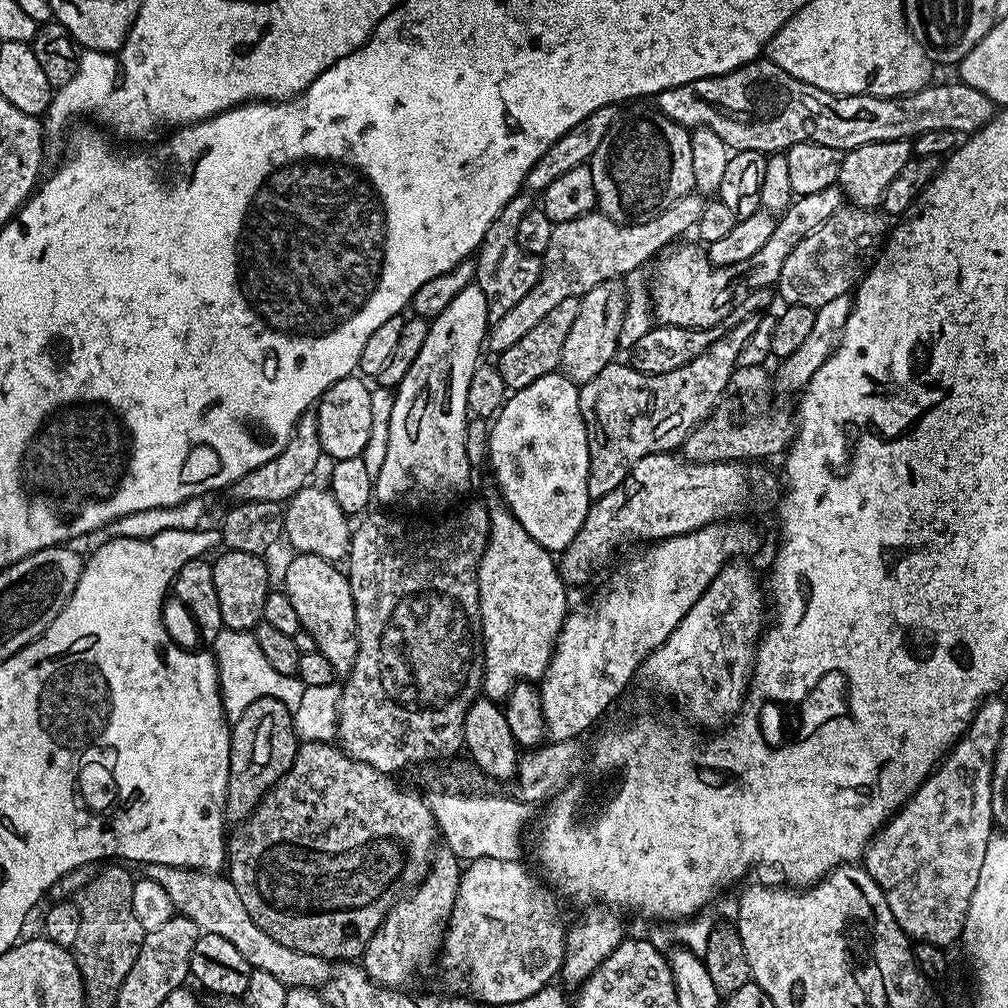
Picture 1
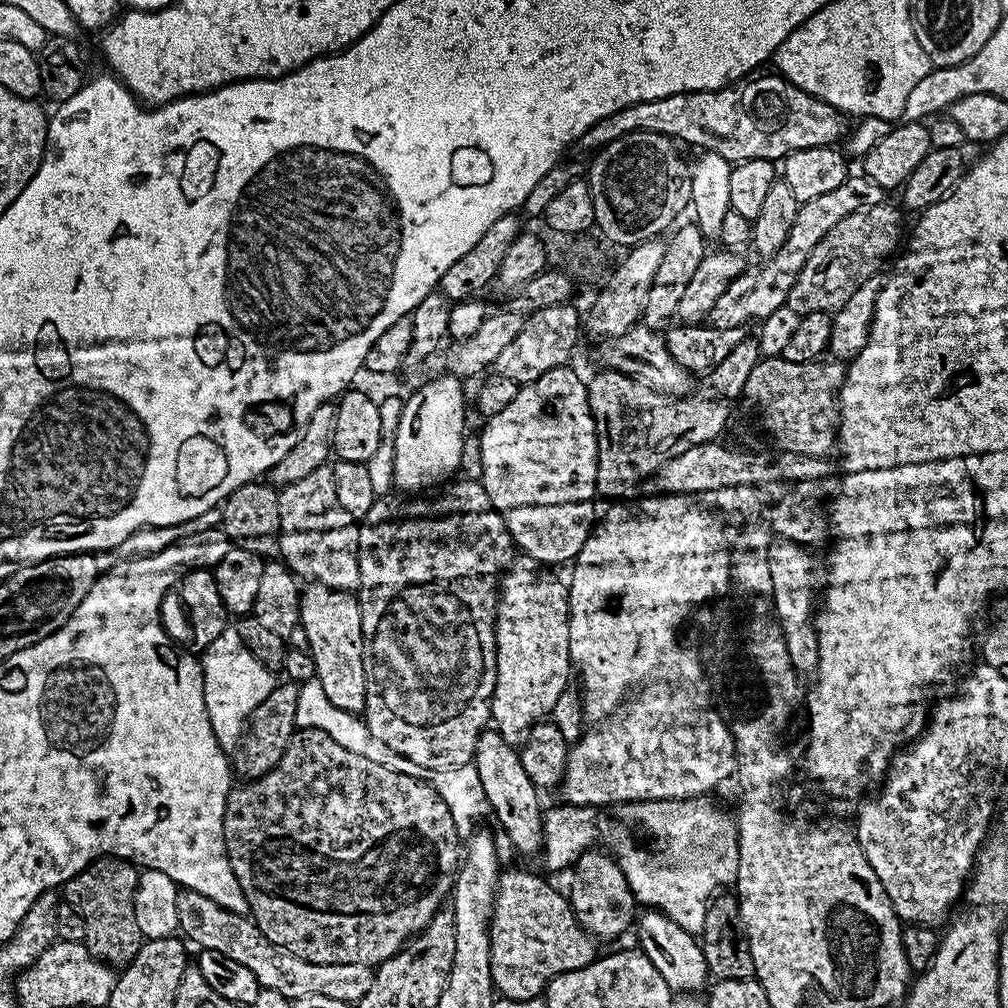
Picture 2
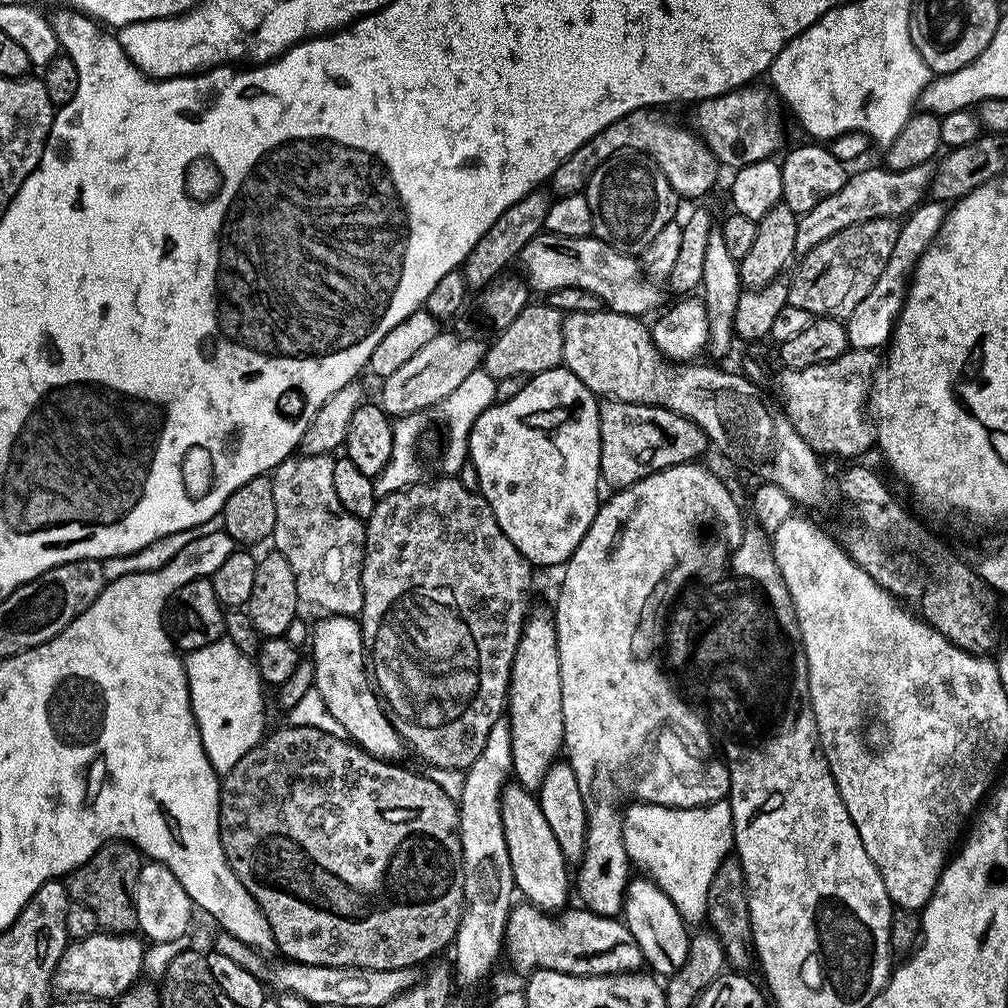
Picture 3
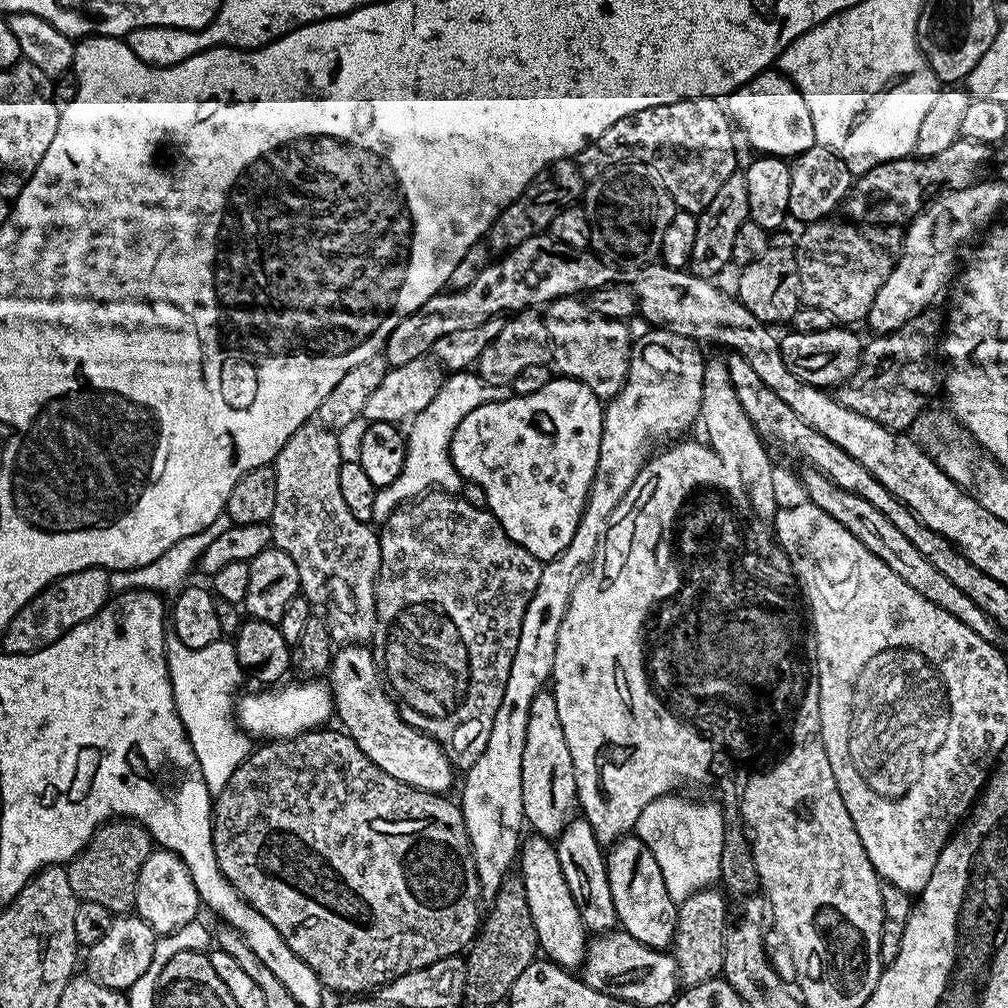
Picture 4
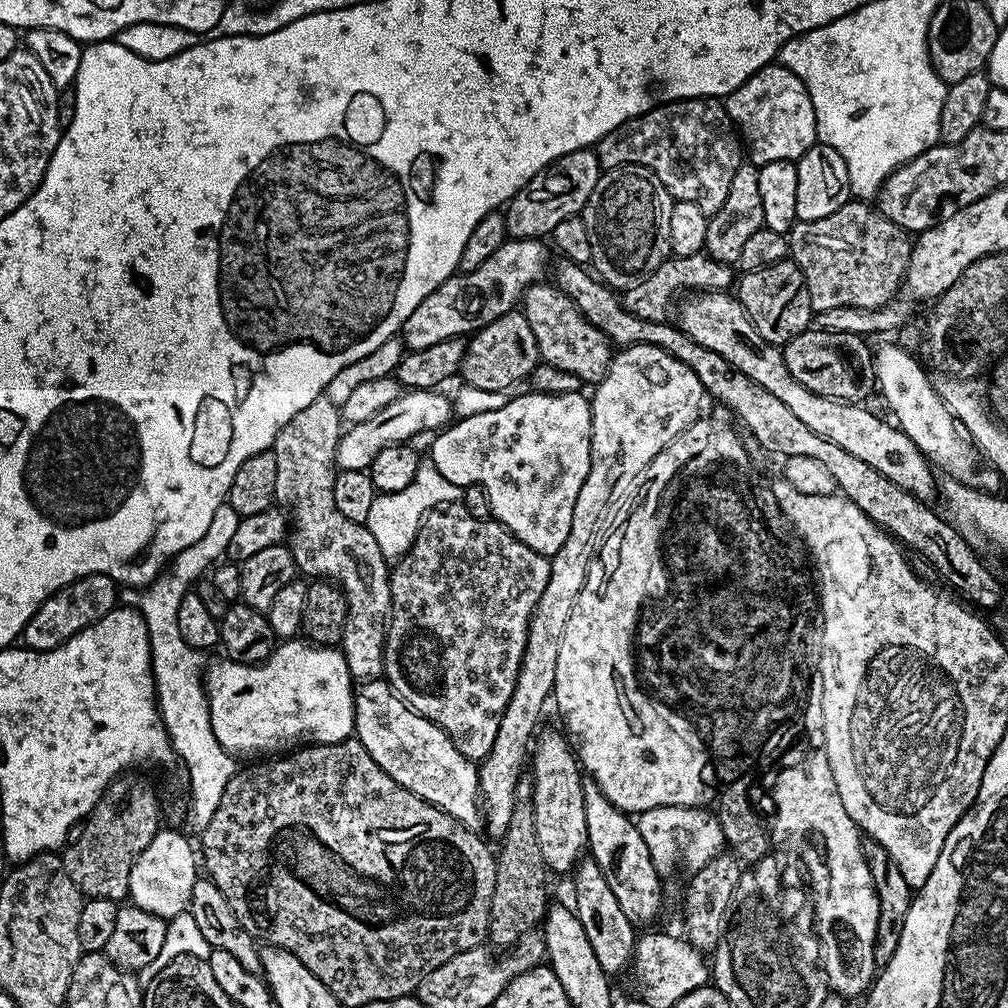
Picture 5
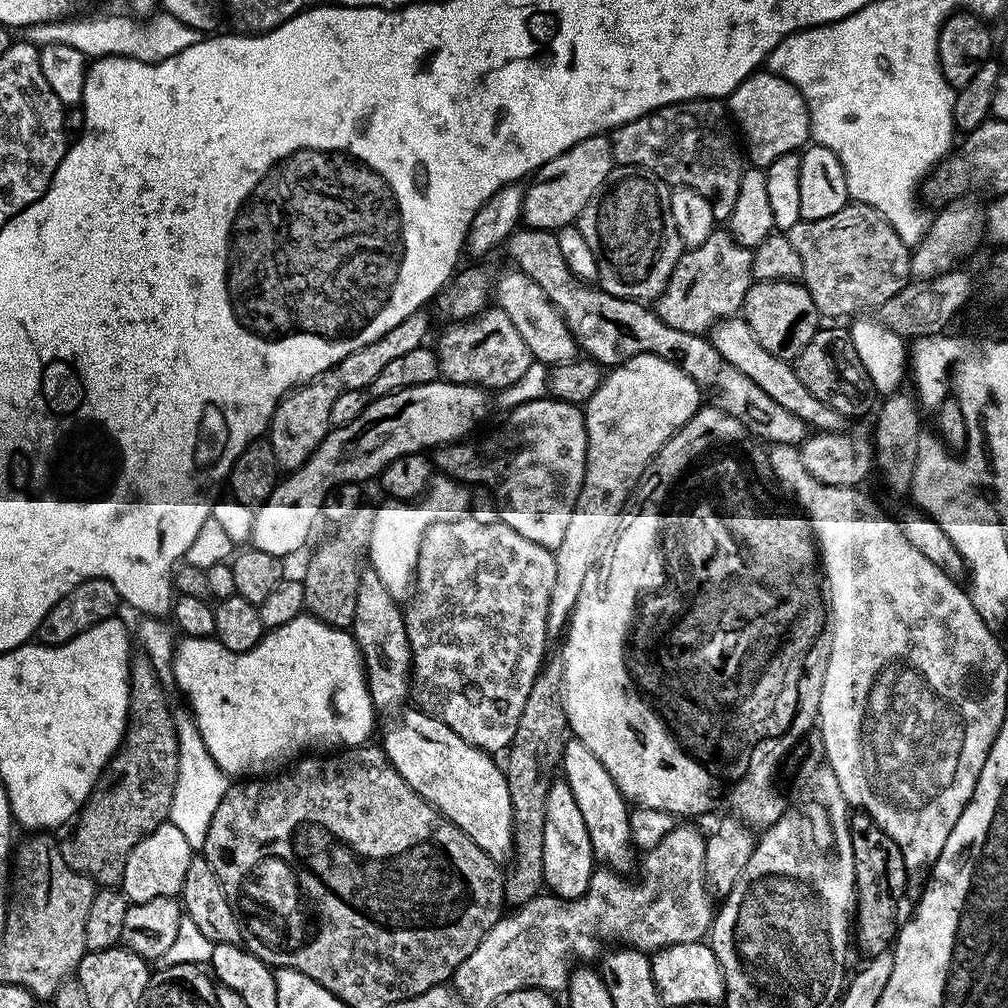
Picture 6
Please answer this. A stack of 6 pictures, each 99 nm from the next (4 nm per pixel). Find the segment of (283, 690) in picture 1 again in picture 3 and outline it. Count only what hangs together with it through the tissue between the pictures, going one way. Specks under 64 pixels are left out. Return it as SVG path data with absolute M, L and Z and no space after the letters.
M221 638L210 642L210 646L202 646L202 650L194 650L183 657L192 713L202 738L202 746L206 750L206 758L210 758L210 766L218 774L234 770L238 762L250 749L256 747L266 735L264 728L264 691L266 685L260 678L260 671L256 668L253 657L248 656L234 642Z

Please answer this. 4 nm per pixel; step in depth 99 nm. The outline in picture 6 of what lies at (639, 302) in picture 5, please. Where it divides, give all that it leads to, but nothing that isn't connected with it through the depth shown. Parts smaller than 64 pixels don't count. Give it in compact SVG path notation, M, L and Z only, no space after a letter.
M717 230L702 242L702 246L689 248L681 256L670 282L664 288L664 293L656 297L654 311L666 326L674 326L674 330L707 333L722 320L731 320L744 307L744 299L753 284L752 279L752 249L743 248L732 233L727 230Z

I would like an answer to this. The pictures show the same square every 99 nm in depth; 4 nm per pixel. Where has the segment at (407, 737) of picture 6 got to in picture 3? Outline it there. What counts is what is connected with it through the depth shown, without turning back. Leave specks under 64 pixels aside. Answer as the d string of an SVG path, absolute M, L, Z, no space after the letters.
M325 615L320 619L324 620L314 624L310 632L310 659L316 675L314 688L326 702L330 714L345 727L346 737L351 743L380 760L395 761L396 755L405 751L406 745L388 720L384 705L374 691L359 623L350 616Z

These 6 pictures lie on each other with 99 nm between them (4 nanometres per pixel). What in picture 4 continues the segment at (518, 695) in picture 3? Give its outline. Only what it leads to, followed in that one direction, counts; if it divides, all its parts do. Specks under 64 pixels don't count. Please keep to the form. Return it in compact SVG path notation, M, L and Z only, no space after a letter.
M541 690L534 702L530 702L530 718L526 721L526 750L522 750L522 810L527 827L532 827L535 835L549 838L559 836L578 812L574 762L570 762L570 746L566 746L566 734L558 718L558 702L548 690Z

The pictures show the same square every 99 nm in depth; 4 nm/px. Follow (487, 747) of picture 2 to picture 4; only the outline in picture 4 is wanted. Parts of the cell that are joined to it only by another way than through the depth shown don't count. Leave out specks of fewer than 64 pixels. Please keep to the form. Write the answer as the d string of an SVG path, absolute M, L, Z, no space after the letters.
M532 834L529 837L520 845L518 879L524 884L526 902L530 902L530 918L534 918L534 930L540 939L539 951L553 964L575 969L575 964L577 967L586 955L586 929L578 914L574 894L570 894L570 886L566 886L555 843L546 836Z

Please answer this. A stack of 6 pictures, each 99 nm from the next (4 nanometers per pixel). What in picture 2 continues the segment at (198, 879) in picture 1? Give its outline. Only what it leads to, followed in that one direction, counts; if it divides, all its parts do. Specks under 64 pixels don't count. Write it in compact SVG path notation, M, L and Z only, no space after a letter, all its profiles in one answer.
M180 890L177 894L177 908L179 931L189 941L192 939L197 944L197 949L219 950L222 954L235 958L253 972L261 988L284 994L290 1001L302 998L306 994L322 994L325 998L338 998L338 1002L346 1002L352 1006L367 992L372 991L374 972L369 965L306 962L274 946L247 915L218 906L218 902L206 898L206 894Z

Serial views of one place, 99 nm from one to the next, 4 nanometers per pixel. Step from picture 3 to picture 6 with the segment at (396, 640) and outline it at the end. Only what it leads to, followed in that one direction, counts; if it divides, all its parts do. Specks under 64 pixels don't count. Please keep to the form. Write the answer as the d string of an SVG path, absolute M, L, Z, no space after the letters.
M470 518L436 520L422 534L414 591L403 609L412 651L410 692L423 711L435 713L458 738L483 752L503 753L511 744L530 686L545 663L555 565L553 549L522 538L502 522L486 525Z

